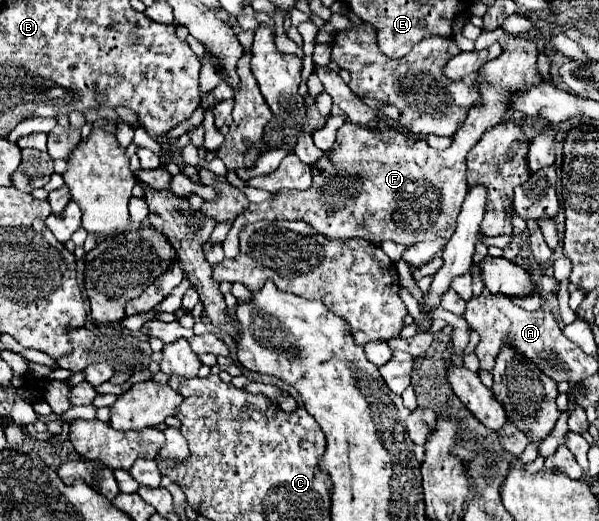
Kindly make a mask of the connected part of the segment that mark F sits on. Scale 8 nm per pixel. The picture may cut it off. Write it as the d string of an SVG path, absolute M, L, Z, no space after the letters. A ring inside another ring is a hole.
M511 38L507 42L505 52L487 62L481 68L481 78L477 78L481 98L469 110L469 116L461 124L461 128L453 134L453 142L447 150L433 150L421 138L407 138L399 128L379 120L375 128L361 124L343 124L337 132L339 148L323 152L323 156L313 164L313 184L307 190L279 190L271 200L261 204L251 204L245 210L247 222L257 220L303 220L311 224L317 232L325 234L329 240L347 240L347 238L365 238L371 244L381 244L381 240L391 238L397 244L413 244L429 238L451 238L455 232L455 222L465 200L467 188L467 166L465 156L481 140L483 132L491 126L499 124L507 112L513 96L521 90L537 86L543 76L537 72L537 46L529 38Z

